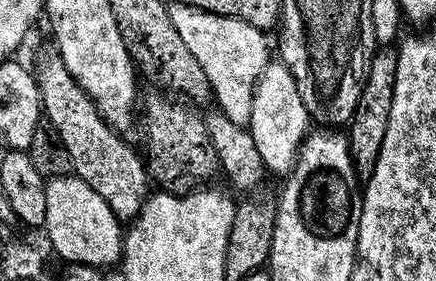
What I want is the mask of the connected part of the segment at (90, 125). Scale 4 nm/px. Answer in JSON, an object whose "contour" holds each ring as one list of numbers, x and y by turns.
{"contour":[[58,52,41,55,39,63,33,66,33,73,35,83,39,86,39,100,43,104,43,114,46,121,51,122,53,128,57,128,57,136,61,136,61,144,65,144,65,149,69,151,74,177,85,180,85,184,89,184,89,188,93,188,93,192,97,192,97,196,101,196,101,200,105,200,105,204,109,204,109,208,115,213,116,218,120,220,135,219,149,197,149,189,147,190,149,175,140,151,138,154,123,139,126,137,120,131,113,129,99,115,99,109,93,104,89,95,83,91,81,84,77,84,77,80,73,80,73,76,65,68]]}

